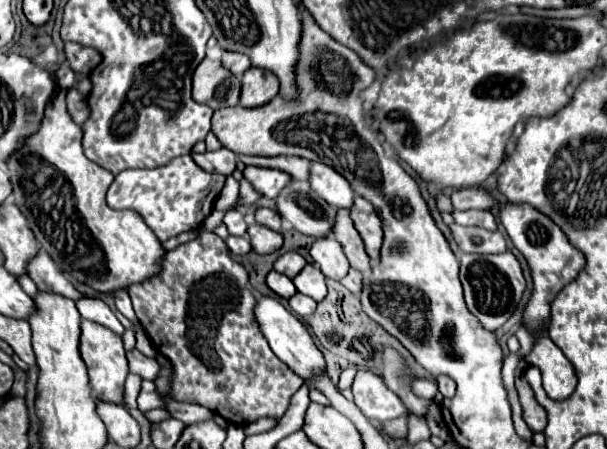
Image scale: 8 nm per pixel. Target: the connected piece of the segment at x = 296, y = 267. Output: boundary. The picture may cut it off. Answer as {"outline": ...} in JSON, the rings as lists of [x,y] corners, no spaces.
{"outline":[[[290,251],[290,253],[284,253],[284,255],[280,255],[280,257],[276,259],[274,269],[280,271],[280,273],[284,273],[286,277],[294,279],[294,277],[304,269],[304,265],[306,265],[306,259],[304,259],[300,253]]]}

